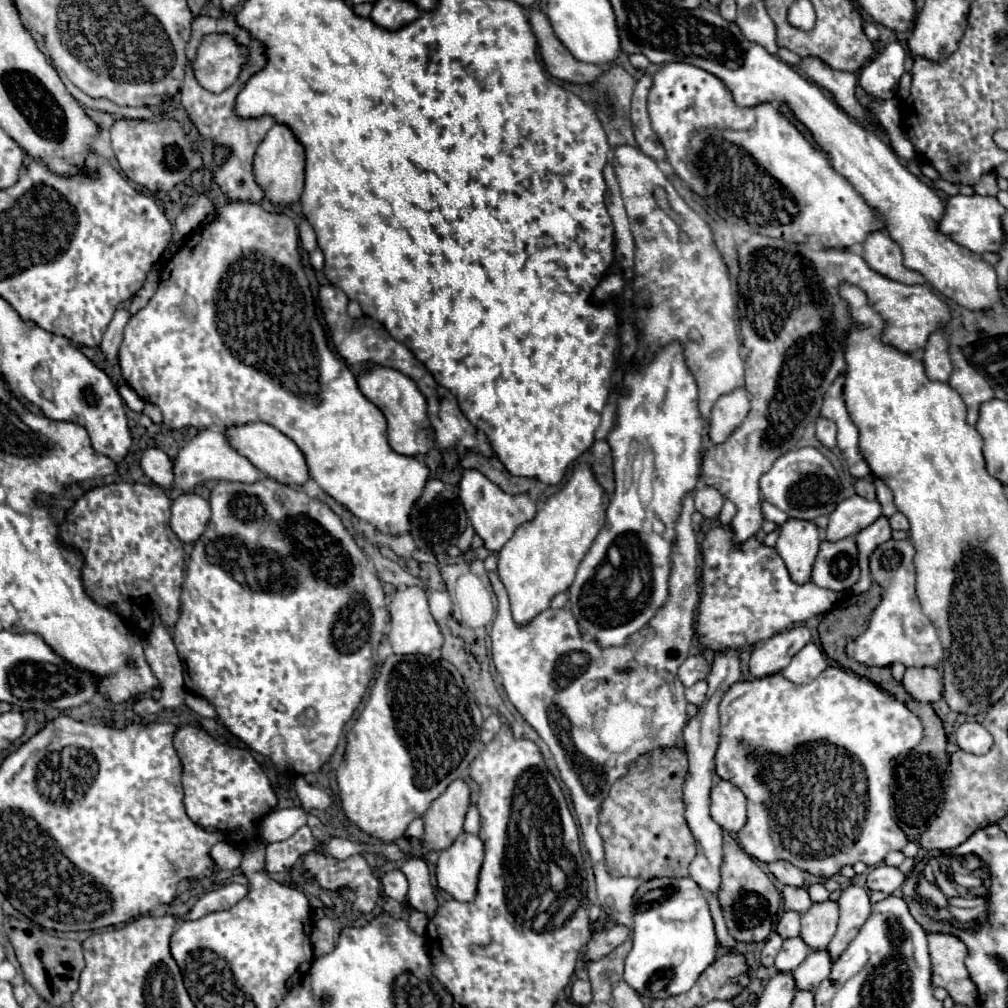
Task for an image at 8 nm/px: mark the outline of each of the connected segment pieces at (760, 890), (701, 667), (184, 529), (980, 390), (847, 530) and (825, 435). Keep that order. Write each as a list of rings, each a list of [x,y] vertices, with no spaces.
[[[724,836],[724,862],[720,866],[722,884],[718,890],[722,914],[728,926],[728,932],[738,942],[762,942],[770,936],[772,924],[776,922],[780,908],[780,892],[774,882],[762,872],[762,868],[748,856],[732,836]]]
[[[700,654],[690,656],[678,670],[678,678],[686,688],[700,682],[700,680],[704,680],[708,674],[710,674],[710,666],[706,664],[706,660]]]
[[[190,492],[174,500],[170,526],[182,542],[196,542],[200,534],[206,530],[208,520],[210,520],[210,506],[202,496]]]
[[[948,346],[948,354],[950,354],[952,366],[954,366],[948,384],[964,400],[964,404],[968,408],[968,424],[974,426],[978,420],[978,406],[982,402],[994,398],[994,392],[988,386],[988,382],[984,382],[984,378],[980,378],[980,374],[976,374],[976,368],[968,362],[968,358],[964,358],[964,354],[960,354],[960,350],[956,350],[956,346]]]
[[[854,494],[852,498],[846,498],[836,506],[836,510],[830,514],[830,522],[826,526],[826,540],[838,542],[840,538],[856,536],[860,530],[868,528],[878,516],[882,514],[882,508],[876,500],[866,500]]]
[[[820,416],[820,418],[816,420],[816,438],[818,438],[824,446],[834,448],[834,446],[836,446],[836,422]]]

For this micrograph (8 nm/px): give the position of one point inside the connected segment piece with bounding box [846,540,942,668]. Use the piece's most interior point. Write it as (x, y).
(899, 631)

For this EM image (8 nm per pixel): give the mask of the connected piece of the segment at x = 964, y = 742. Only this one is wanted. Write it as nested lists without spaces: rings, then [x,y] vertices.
[[[966,722],[958,728],[958,746],[964,752],[972,752],[972,754],[986,754],[992,748],[992,734],[988,734],[988,730],[978,724],[978,722]]]

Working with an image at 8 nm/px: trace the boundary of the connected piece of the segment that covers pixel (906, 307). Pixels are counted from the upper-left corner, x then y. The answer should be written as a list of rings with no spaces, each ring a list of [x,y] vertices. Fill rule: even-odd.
[[[752,234],[748,240],[738,244],[738,260],[740,260],[740,276],[738,276],[738,312],[740,312],[740,332],[742,342],[750,350],[746,362],[746,390],[748,400],[752,404],[748,416],[738,426],[738,430],[722,444],[712,444],[704,452],[702,462],[702,478],[706,486],[716,488],[724,498],[732,500],[738,508],[732,518],[732,530],[736,532],[734,540],[744,542],[754,536],[762,522],[760,510],[760,488],[758,478],[772,468],[772,464],[788,450],[796,446],[806,430],[806,422],[812,422],[820,416],[820,406],[824,392],[834,382],[834,378],[846,368],[844,362],[844,338],[848,338],[848,326],[852,326],[852,318],[848,318],[848,306],[844,306],[844,298],[840,298],[840,282],[856,282],[864,294],[868,294],[868,302],[884,314],[884,322],[888,322],[888,330],[884,330],[884,342],[896,346],[900,352],[918,354],[928,336],[938,330],[948,320],[946,304],[934,294],[928,284],[902,284],[882,274],[876,274],[862,256],[850,252],[848,248],[822,248],[812,250],[804,244],[780,242],[770,236]]]

